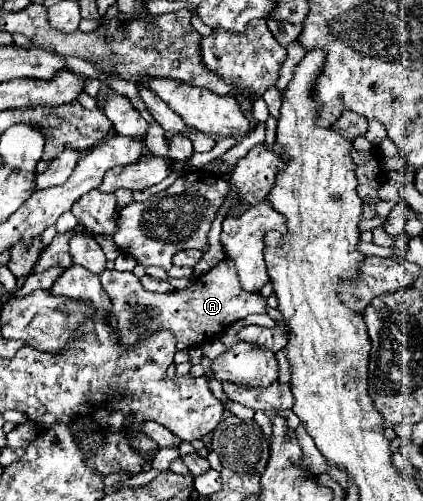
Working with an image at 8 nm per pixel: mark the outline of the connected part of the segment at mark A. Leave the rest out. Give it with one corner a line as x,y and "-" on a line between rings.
223,259
209,273
197,277
187,289
165,295
145,291
133,273
121,273
115,269
103,271
101,283
113,303
109,325
117,331
121,343
125,345
135,345
153,331
169,329
177,337
177,349
189,349
193,345
203,345
205,341
217,339
235,321
245,319
251,313
265,313
267,309
267,301
259,293
241,289
237,271
229,259

